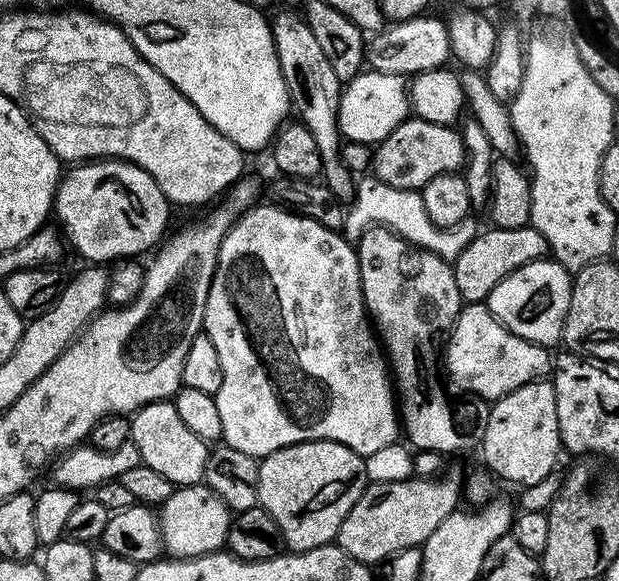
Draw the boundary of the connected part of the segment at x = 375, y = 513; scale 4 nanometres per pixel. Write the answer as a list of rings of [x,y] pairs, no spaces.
[[[460,474],[442,475],[440,478],[425,479],[411,476],[411,479],[400,478],[397,481],[368,483],[363,494],[358,498],[357,504],[349,512],[349,516],[342,521],[336,543],[339,548],[346,551],[351,558],[357,559],[364,565],[372,565],[371,562],[382,563],[390,559],[397,551],[403,551],[409,547],[420,547],[427,542],[429,536],[440,527],[451,514],[456,513],[458,502],[462,499],[463,478]]]

